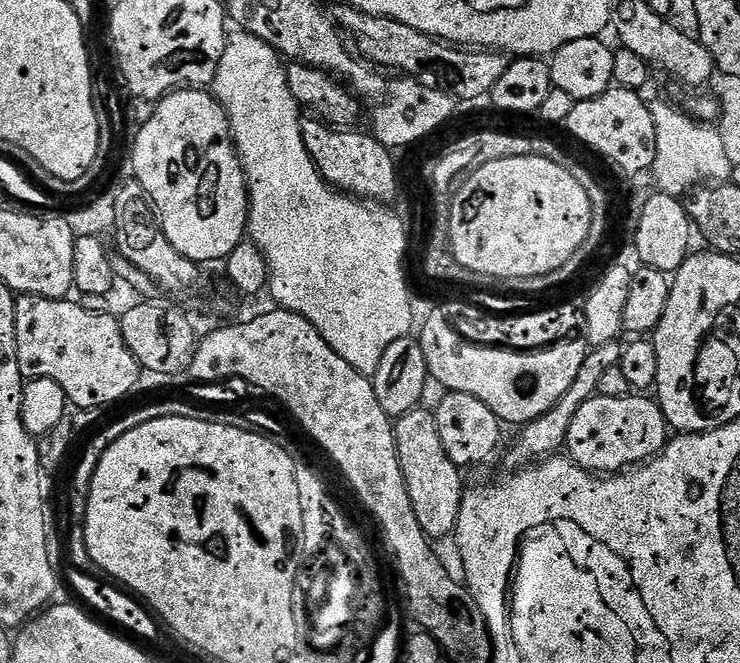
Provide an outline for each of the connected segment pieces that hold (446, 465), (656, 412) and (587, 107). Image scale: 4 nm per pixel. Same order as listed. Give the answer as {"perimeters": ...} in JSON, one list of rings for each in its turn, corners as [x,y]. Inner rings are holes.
{"perimeters":[[[[421,406],[397,416],[394,431],[402,478],[406,482],[410,506],[414,506],[418,526],[422,526],[424,533],[433,541],[439,542],[443,536],[451,537],[456,530],[466,481],[460,477],[463,476],[462,469],[450,462],[450,454],[446,454],[446,449],[442,447],[435,411],[431,407]]],[[[597,394],[582,402],[578,414],[574,414],[574,422],[570,422],[566,441],[568,459],[587,472],[615,474],[656,456],[668,443],[670,429],[659,403],[648,398],[644,394],[629,394],[622,398]]],[[[607,88],[602,94],[598,94],[598,98],[576,101],[574,110],[570,110],[566,128],[586,147],[613,160],[622,171],[647,173],[656,161],[656,131],[649,101],[644,101],[642,97],[640,92],[629,88]]]]}

